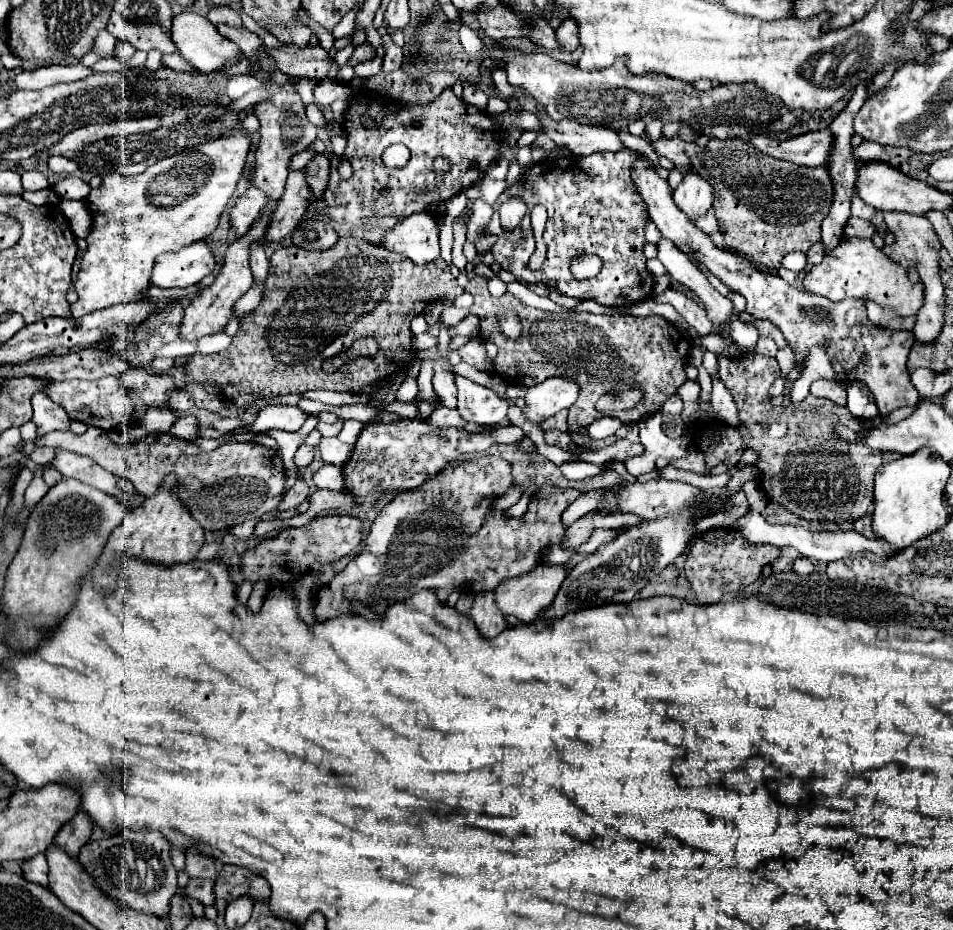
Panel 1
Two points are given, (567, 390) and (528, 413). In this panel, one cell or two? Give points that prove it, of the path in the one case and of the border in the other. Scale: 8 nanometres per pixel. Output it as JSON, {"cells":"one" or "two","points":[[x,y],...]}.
{"cells":"one","points":[[548,399]]}

